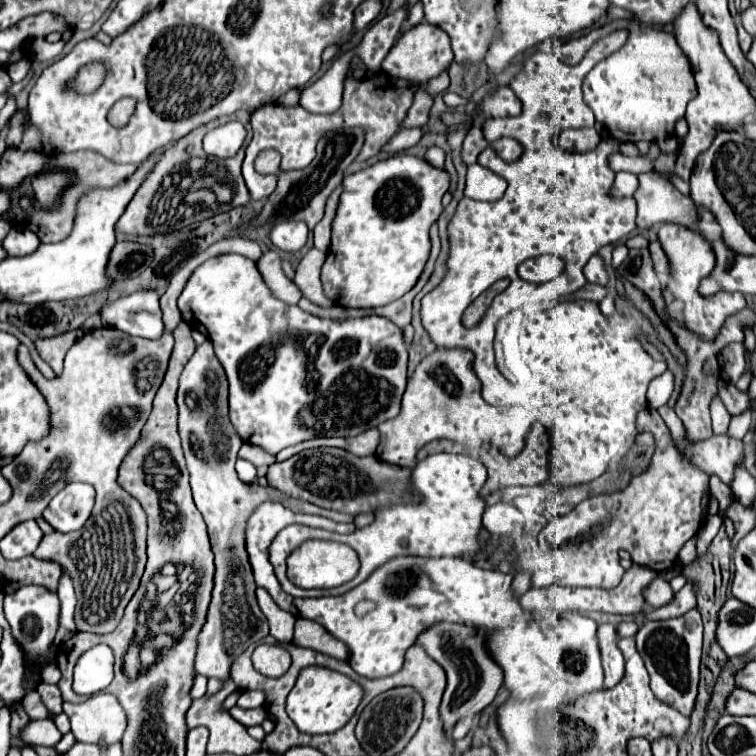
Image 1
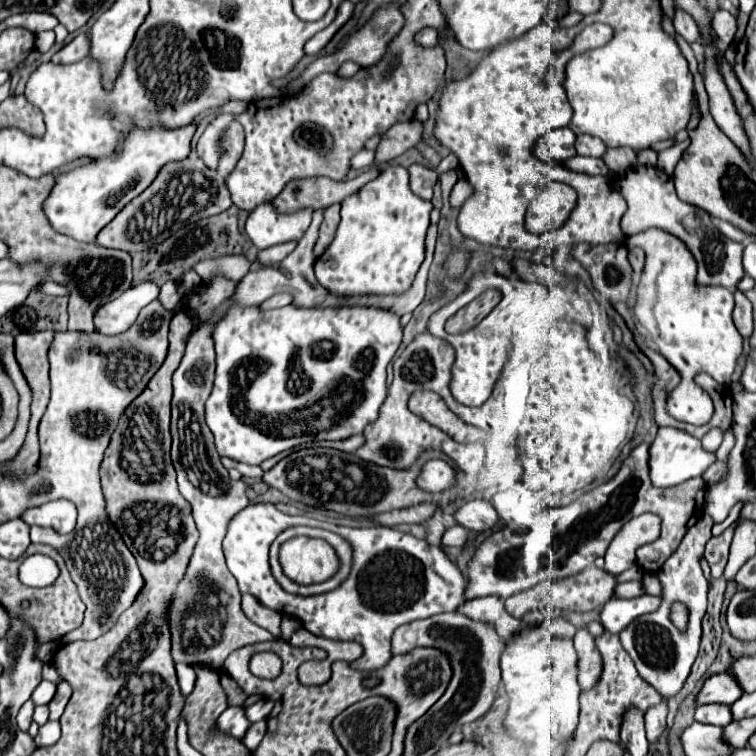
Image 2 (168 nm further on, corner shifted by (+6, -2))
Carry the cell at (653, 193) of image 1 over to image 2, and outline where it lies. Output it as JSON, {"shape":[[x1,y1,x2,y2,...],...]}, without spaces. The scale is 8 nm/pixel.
{"shape":[[638,165,638,167,630,169,628,173,624,173,620,179,616,179,616,189,624,195,624,199,628,203,628,211,624,213,624,219,622,219,622,223,624,223,622,231,626,237,646,231,650,227,660,227,660,229,676,235,690,247,690,251,698,263,696,281,700,287,720,285,720,287,726,287,728,291,738,289,738,283,746,277,744,267,742,267,744,245,726,239,712,225,710,215,706,215,706,211,680,201,670,175,666,175,664,171,660,171,656,167]]}

